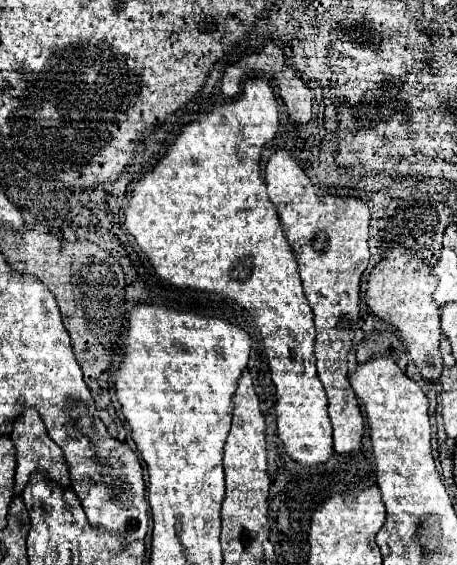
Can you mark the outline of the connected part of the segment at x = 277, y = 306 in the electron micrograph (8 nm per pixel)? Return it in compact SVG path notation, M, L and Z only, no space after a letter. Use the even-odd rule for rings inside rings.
M254 78L254 80L248 80L244 84L244 90L242 90L242 96L236 98L234 102L228 102L224 106L218 106L214 108L206 118L198 120L198 122L192 122L188 126L182 128L180 136L176 138L176 142L168 148L168 152L164 154L164 158L154 166L154 170L150 174L146 174L132 190L132 198L128 202L128 208L126 208L126 228L130 232L130 236L136 238L138 246L142 248L142 252L148 256L150 264L154 266L156 274L178 286L178 288L190 288L190 290L200 290L200 292L210 292L210 294L218 294L218 296L224 296L232 302L236 302L238 306L242 306L244 310L250 312L250 316L254 318L260 334L262 334L262 344L264 344L264 350L266 350L266 356L268 356L268 364L270 364L270 374L272 374L272 382L276 386L276 416L278 416L278 436L280 440L284 442L284 448L288 452L288 456L302 464L302 466L318 466L318 464L324 464L330 460L330 456L334 454L334 448L332 448L332 424L330 424L330 418L328 418L328 400L326 400L326 394L324 394L324 388L320 384L320 378L316 374L316 358L314 358L314 315L312 308L308 306L306 302L306 296L304 296L304 290L302 290L302 282L300 282L300 276L298 276L298 268L296 268L296 260L294 260L294 254L284 238L284 232L282 232L282 226L280 226L280 220L278 220L278 214L276 214L276 208L274 204L268 200L268 194L266 194L266 182L260 174L260 152L262 152L262 146L272 140L278 132L278 104L276 104L276 98L274 98L274 92L270 88L270 84L266 80L260 80L260 78Z

